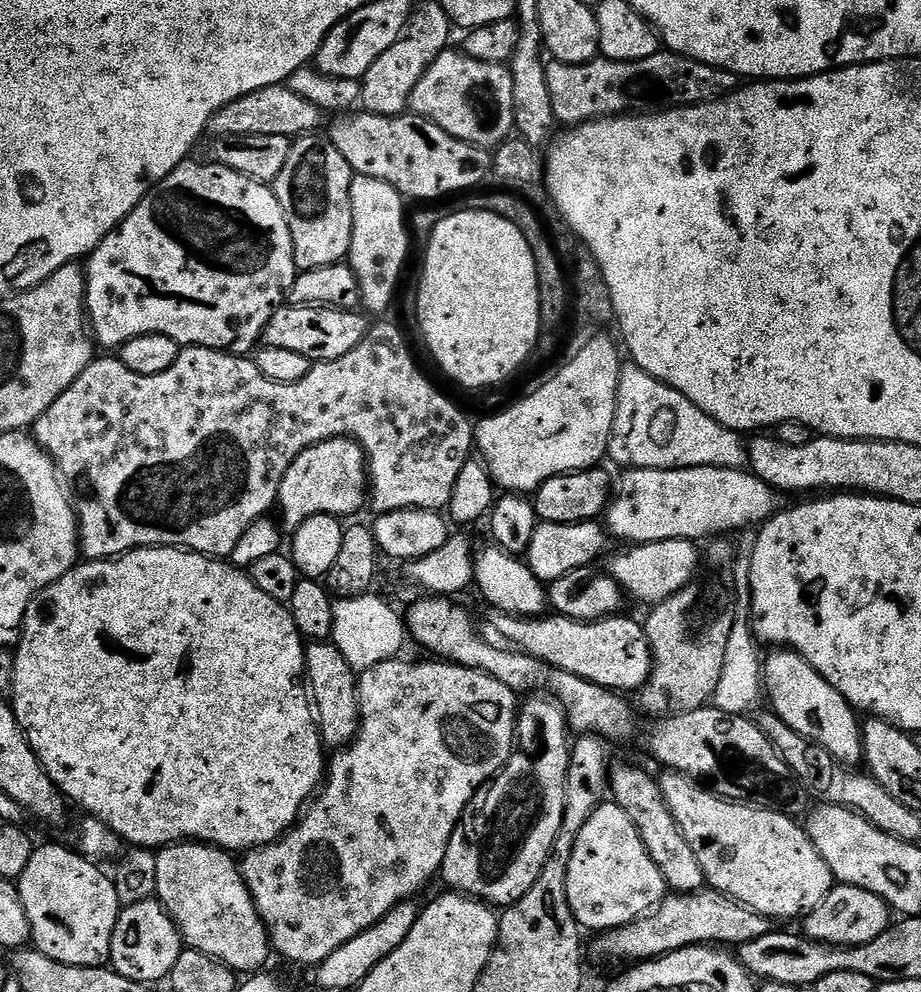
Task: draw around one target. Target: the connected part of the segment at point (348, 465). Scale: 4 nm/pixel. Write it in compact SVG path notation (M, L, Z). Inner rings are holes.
M339 436L310 445L286 470L280 483L278 497L279 519L283 527L294 530L306 522L306 518L326 514L337 518L352 516L360 507L365 507L370 496L370 481L364 451L355 440ZM288 527L288 528L287 528Z

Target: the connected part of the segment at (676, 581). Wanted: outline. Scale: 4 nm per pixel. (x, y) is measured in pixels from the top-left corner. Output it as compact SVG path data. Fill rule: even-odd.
M667 540L628 546L612 560L606 571L629 597L641 600L647 606L661 604L675 592L682 589L694 579L702 556L697 545L691 540Z

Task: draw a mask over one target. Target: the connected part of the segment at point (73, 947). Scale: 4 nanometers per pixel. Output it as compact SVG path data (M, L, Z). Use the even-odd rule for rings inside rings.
M40 844L36 849L36 853L30 858L30 862L26 865L26 870L19 878L18 887L20 897L22 898L22 906L26 910L26 918L30 918L30 926L32 927L31 943L42 954L46 954L50 958L54 958L58 962L66 962L70 966L94 966L99 968L107 965L112 959L112 932L116 928L116 923L122 911L122 905L118 894L116 893L116 882L111 875L108 876L103 872L99 863L93 862L87 856L81 856L79 852L71 847L63 848L60 844Z

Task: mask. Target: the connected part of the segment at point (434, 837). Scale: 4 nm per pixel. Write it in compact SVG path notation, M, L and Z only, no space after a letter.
M428 658L432 660L426 660L422 664L411 664L410 661L402 659L378 662L376 666L359 673L360 733L348 747L339 749L333 755L336 756L333 760L331 757L327 761L322 787L315 799L305 807L300 819L273 844L249 851L240 864L240 873L244 875L244 881L254 898L258 914L268 928L268 938L273 949L296 964L319 966L326 958L330 958L330 954L334 954L334 950L338 950L338 946L350 942L350 938L358 938L362 930L370 930L370 926L386 918L386 914L390 914L394 906L398 906L403 900L419 897L419 892L435 876L437 879L438 873L443 869L446 846L469 804L477 799L478 793L492 777L503 770L514 751L518 696L510 690L510 686L498 682L498 678L490 674L479 672L476 668L467 668L439 658Z

